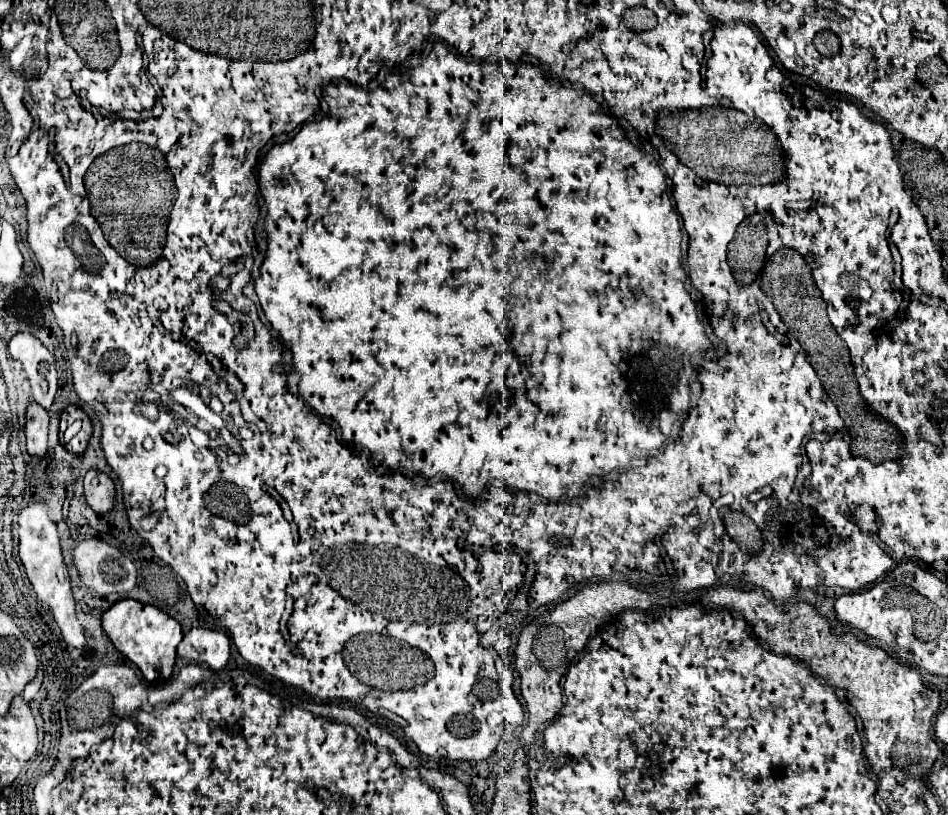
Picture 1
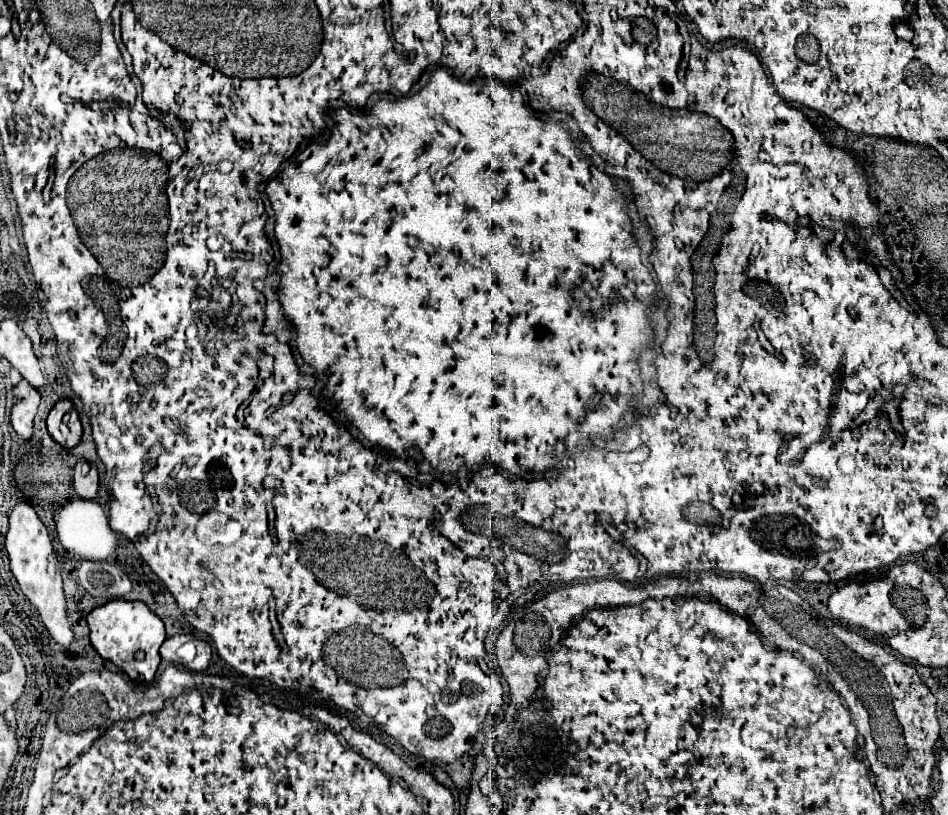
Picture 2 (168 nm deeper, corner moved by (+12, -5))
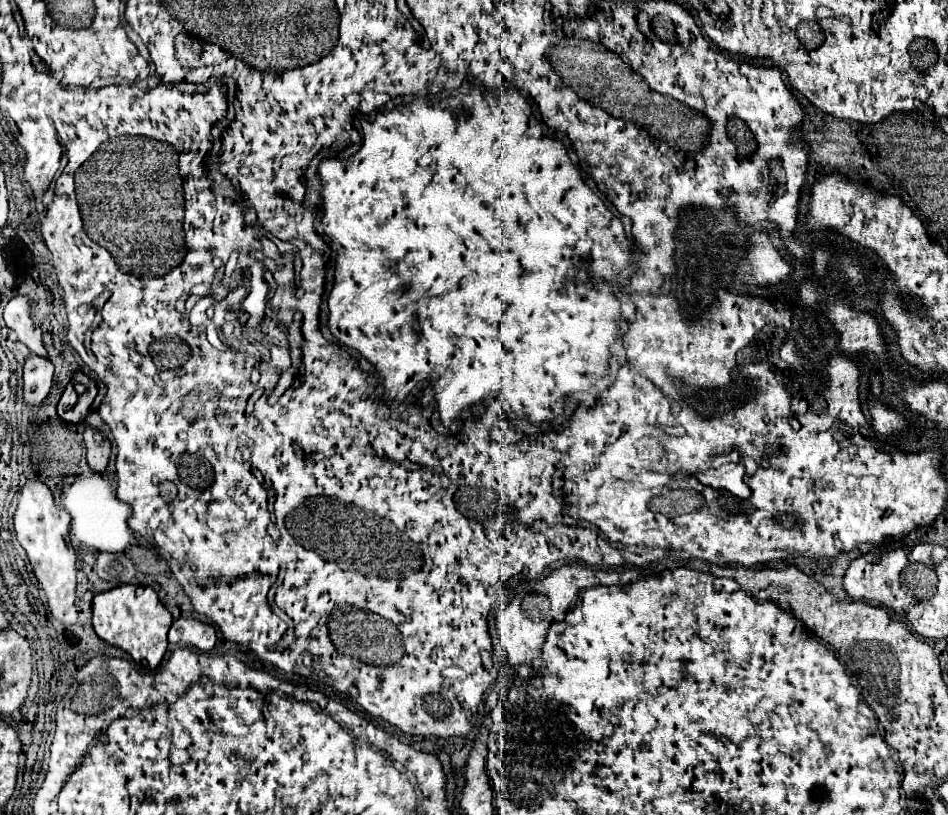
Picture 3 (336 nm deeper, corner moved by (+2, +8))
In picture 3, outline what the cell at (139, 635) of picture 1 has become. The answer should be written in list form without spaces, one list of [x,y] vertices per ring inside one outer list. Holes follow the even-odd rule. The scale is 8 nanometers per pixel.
[[[120,585],[110,591],[104,591],[92,601],[92,623],[96,635],[120,649],[124,649],[140,669],[154,671],[166,653],[166,633],[172,625],[170,611],[160,603],[152,587],[144,587],[136,597],[136,585]]]

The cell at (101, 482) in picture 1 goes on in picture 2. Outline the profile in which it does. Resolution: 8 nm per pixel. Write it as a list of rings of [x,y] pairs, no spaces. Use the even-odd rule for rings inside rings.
[[[86,460],[76,462],[74,468],[74,488],[82,498],[96,498],[98,494],[98,470]]]

